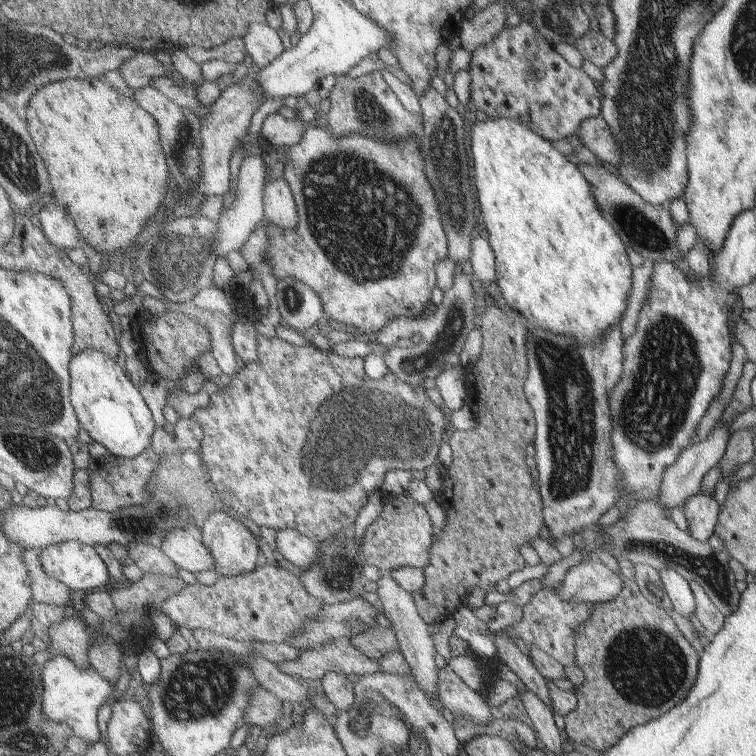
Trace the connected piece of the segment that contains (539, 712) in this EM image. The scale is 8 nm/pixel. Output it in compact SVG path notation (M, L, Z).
M523 687L517 695L525 709L525 720L536 732L537 738L543 743L543 746L556 754L563 751L560 747L562 742L559 737L559 730L553 721L552 710L546 707L546 704L536 697L528 688Z

